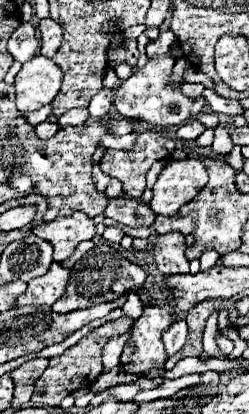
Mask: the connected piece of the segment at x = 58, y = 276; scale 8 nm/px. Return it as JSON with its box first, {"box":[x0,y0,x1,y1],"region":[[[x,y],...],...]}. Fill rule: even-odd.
{"box":[16,263,70,307],"region":[[[52,263],[52,267],[48,269],[46,275],[42,275],[40,279],[30,279],[26,293],[16,299],[16,305],[18,307],[26,307],[26,305],[52,307],[64,295],[68,275],[70,275],[68,269],[64,269],[58,263]]]}

